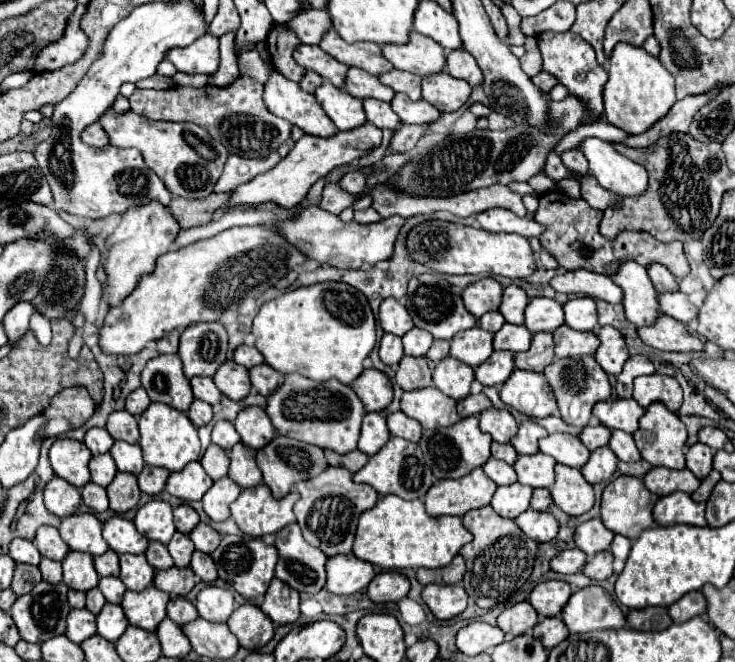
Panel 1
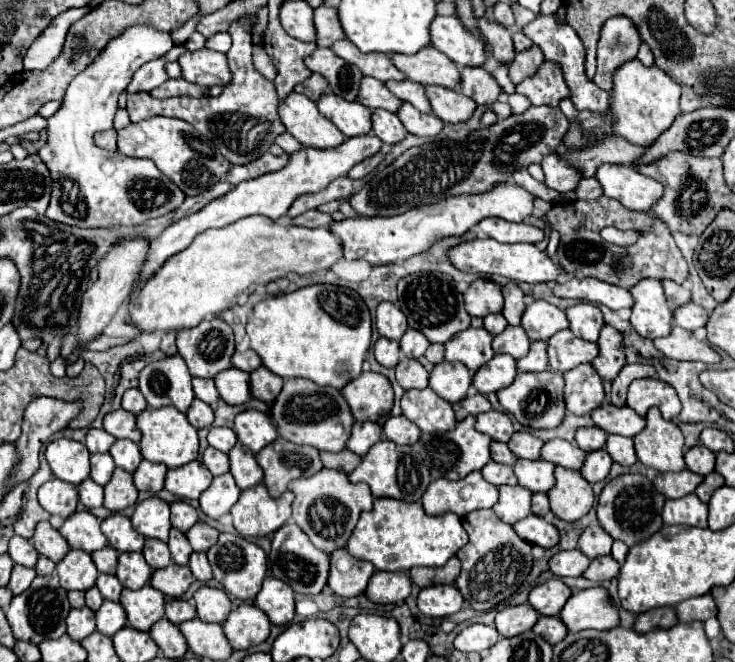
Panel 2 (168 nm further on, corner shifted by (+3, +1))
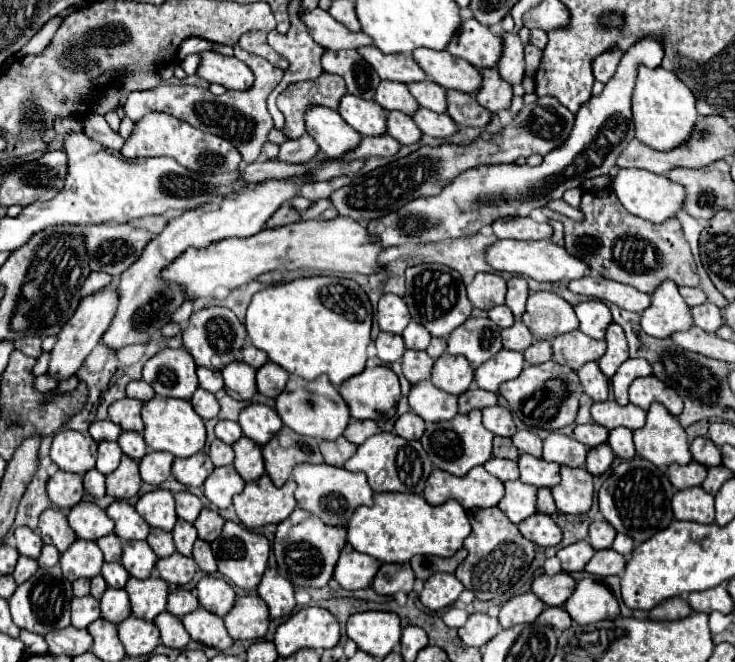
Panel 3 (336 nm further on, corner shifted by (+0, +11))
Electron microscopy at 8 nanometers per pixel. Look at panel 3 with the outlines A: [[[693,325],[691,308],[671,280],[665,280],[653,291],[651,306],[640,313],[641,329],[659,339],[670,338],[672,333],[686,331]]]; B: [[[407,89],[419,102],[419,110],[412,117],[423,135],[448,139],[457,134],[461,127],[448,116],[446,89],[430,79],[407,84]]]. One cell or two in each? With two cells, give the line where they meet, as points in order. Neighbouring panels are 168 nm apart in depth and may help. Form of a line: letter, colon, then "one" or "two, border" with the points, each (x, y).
A: one
B: two, border (420, 107), (426, 107), (438, 113), (446, 113)

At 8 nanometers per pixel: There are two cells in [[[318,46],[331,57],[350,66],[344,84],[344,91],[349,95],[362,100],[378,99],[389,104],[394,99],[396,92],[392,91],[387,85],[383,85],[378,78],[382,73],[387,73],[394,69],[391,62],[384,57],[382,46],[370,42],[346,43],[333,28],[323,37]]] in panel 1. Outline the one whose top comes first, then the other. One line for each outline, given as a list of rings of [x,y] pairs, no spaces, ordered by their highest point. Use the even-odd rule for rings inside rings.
[[[331,29],[318,45],[341,63],[363,69],[374,76],[393,70],[393,65],[382,53],[382,46],[370,42],[346,43]]]
[[[356,67],[349,68],[344,91],[356,99],[378,99],[389,104],[396,94],[390,87],[383,85],[378,76],[371,75],[369,72]]]

